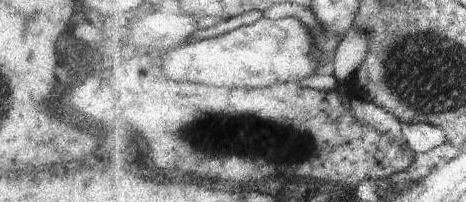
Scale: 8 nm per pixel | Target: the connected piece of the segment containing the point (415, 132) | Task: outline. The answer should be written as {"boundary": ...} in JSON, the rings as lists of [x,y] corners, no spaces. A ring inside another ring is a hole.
{"boundary":[[[402,122],[404,141],[416,151],[417,154],[429,153],[437,147],[443,147],[449,142],[447,131],[441,126],[428,123]]]}

